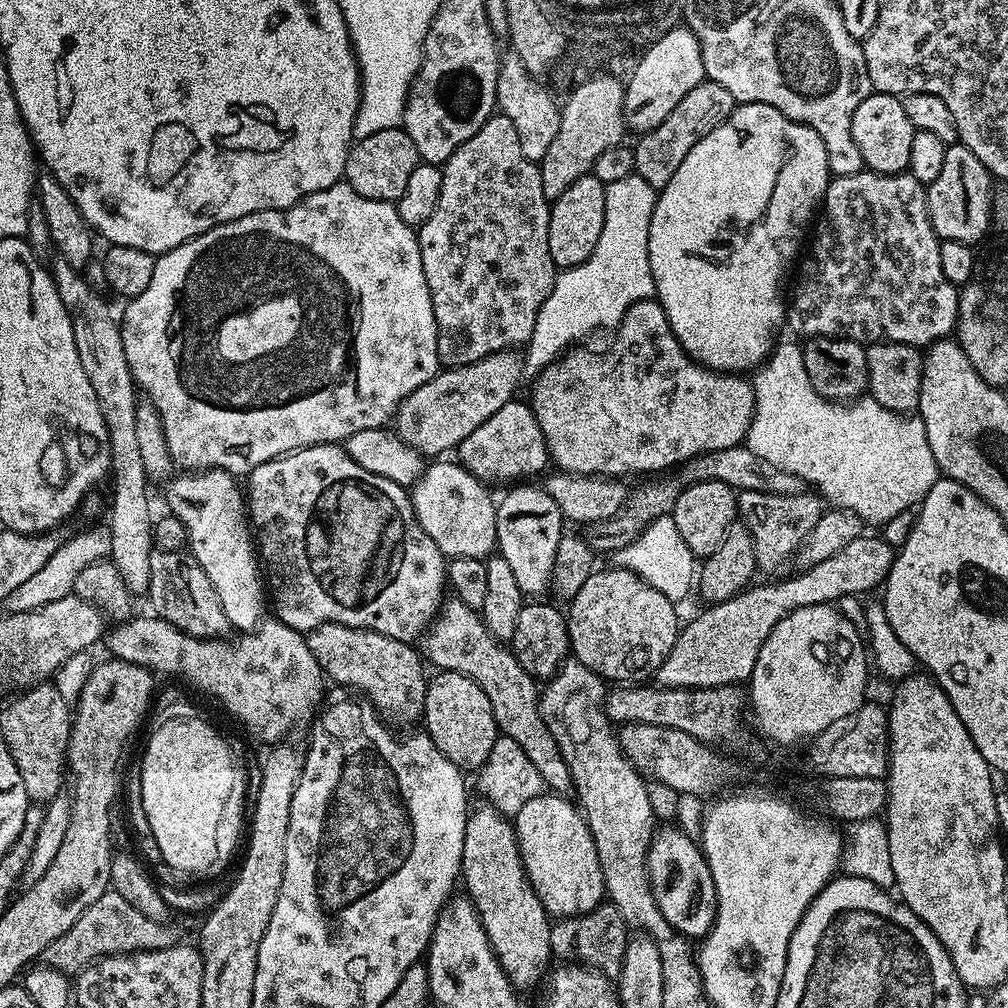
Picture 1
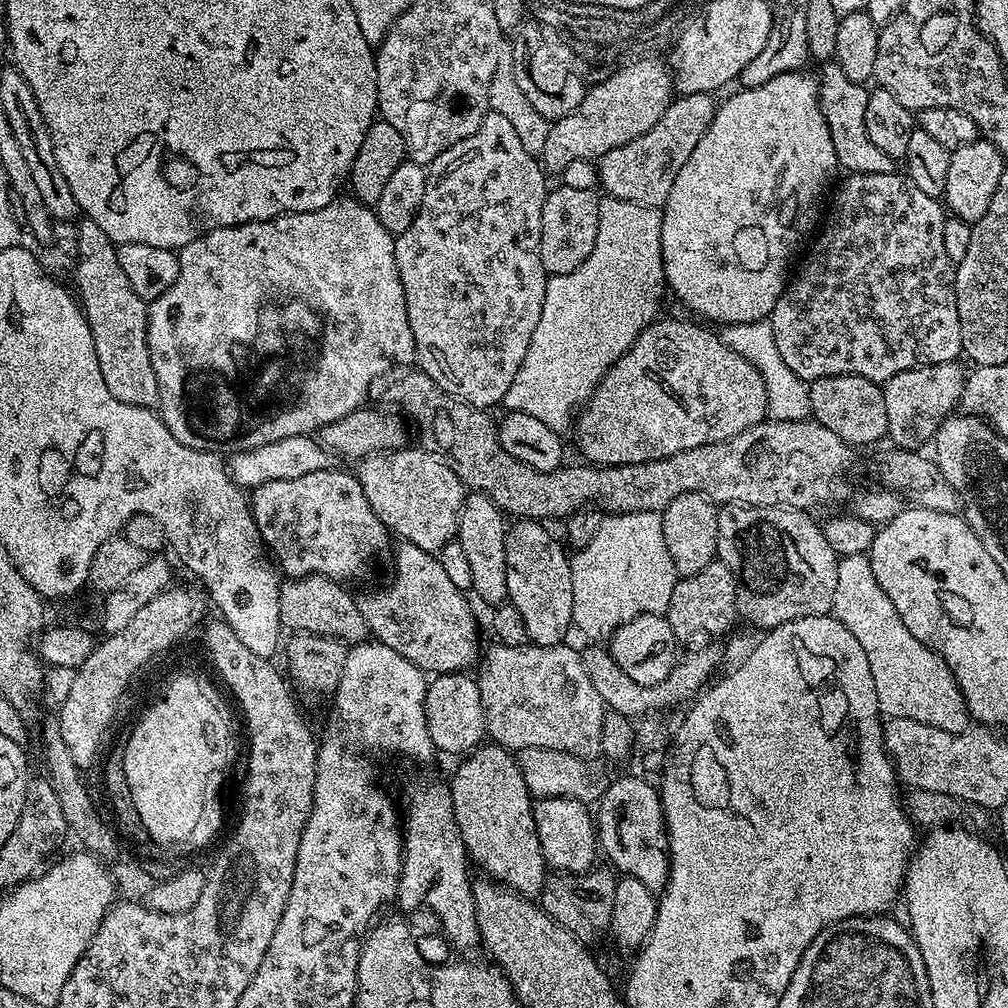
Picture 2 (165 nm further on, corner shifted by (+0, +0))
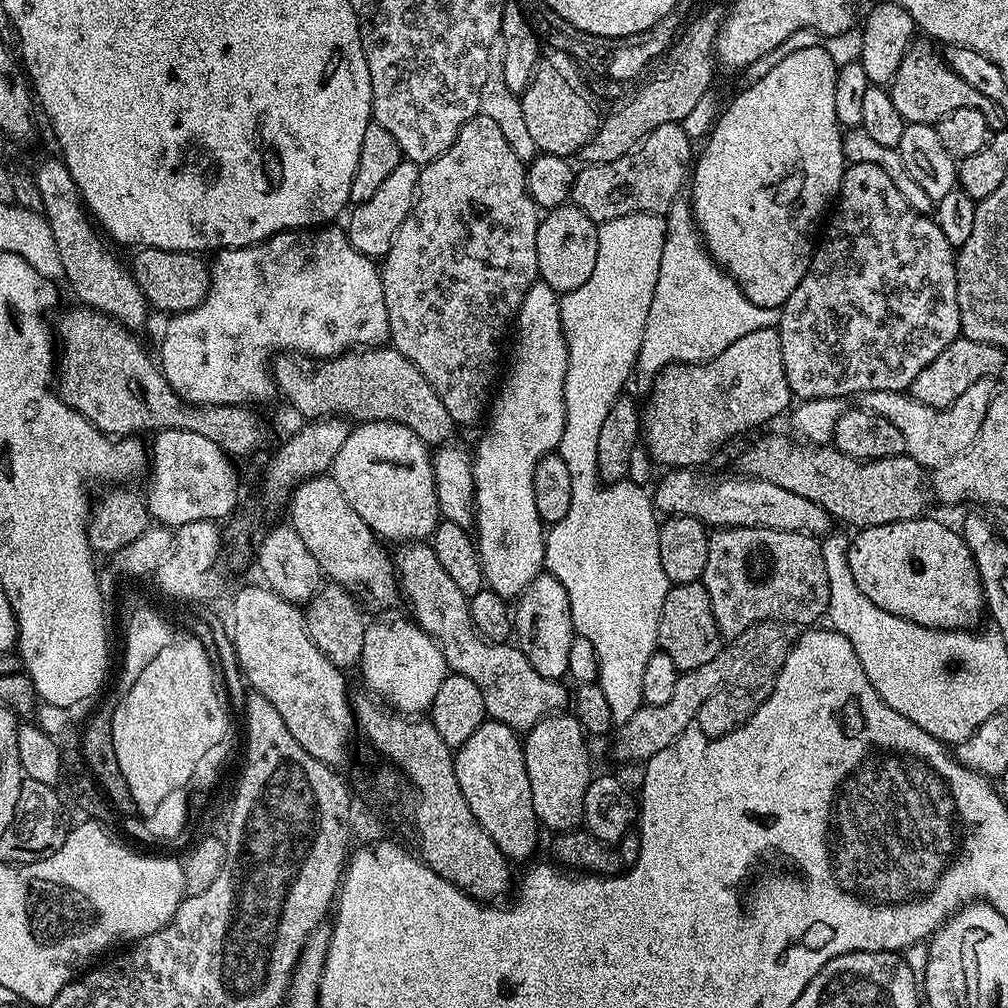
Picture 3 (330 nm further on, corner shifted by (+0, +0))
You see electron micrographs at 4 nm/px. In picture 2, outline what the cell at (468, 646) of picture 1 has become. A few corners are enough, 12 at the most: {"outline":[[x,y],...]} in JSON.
{"outline":[[394,548],[392,585],[358,600],[369,633],[425,674],[482,656],[439,555]]}

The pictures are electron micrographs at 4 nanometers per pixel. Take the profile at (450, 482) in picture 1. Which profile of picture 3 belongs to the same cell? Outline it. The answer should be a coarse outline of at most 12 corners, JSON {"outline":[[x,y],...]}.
{"outline":[[353,427],[330,474],[376,533],[424,542],[442,517],[429,445]]}

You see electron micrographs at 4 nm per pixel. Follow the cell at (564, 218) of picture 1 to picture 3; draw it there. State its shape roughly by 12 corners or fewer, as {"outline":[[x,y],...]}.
{"outline":[[571,202],[547,209],[539,279],[578,290],[598,262],[596,221]]}

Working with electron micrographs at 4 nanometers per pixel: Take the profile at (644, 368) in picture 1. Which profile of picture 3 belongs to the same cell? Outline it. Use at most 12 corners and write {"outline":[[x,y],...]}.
{"outline":[[776,328],[651,381],[642,440],[695,469],[789,411]]}

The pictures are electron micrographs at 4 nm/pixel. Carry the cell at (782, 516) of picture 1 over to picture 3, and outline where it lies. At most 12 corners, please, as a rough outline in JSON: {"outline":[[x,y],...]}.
{"outline":[[718,528],[702,582],[721,637],[812,626],[830,586],[806,532]]}

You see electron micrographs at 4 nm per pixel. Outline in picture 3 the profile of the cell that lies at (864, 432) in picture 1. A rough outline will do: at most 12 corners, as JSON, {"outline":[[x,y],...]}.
{"outline":[[687,199],[668,207],[636,359],[645,382],[776,328],[709,256]]}

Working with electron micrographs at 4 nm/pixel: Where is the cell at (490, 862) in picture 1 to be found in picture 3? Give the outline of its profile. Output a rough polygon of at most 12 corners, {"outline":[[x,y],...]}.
{"outline":[[491,718],[455,749],[474,818],[509,861],[531,861],[524,745]]}

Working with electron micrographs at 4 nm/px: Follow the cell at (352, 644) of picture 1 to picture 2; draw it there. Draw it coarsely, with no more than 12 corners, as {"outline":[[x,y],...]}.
{"outline":[[324,576],[280,586],[285,629],[335,636],[369,635],[357,597]]}

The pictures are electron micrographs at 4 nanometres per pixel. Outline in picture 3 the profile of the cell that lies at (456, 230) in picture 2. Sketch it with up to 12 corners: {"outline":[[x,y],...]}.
{"outline":[[479,114],[382,260],[388,340],[453,425],[537,283],[525,161]]}

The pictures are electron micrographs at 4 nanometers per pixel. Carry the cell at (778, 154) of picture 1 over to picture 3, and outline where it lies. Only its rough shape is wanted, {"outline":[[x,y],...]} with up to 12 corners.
{"outline":[[838,66],[741,87],[690,172],[709,256],[780,308],[844,177]]}

